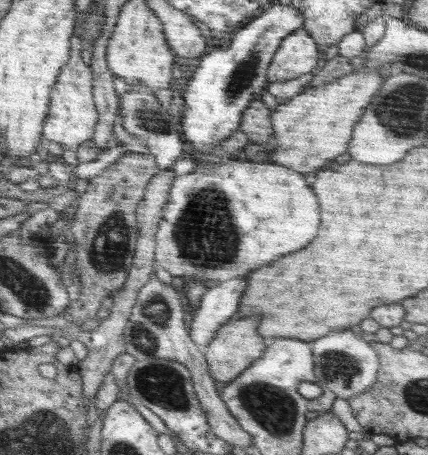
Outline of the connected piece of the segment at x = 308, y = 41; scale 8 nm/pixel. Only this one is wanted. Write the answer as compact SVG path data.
M303 28L294 31L278 47L269 64L268 83L284 82L308 74L318 62L314 39Z

